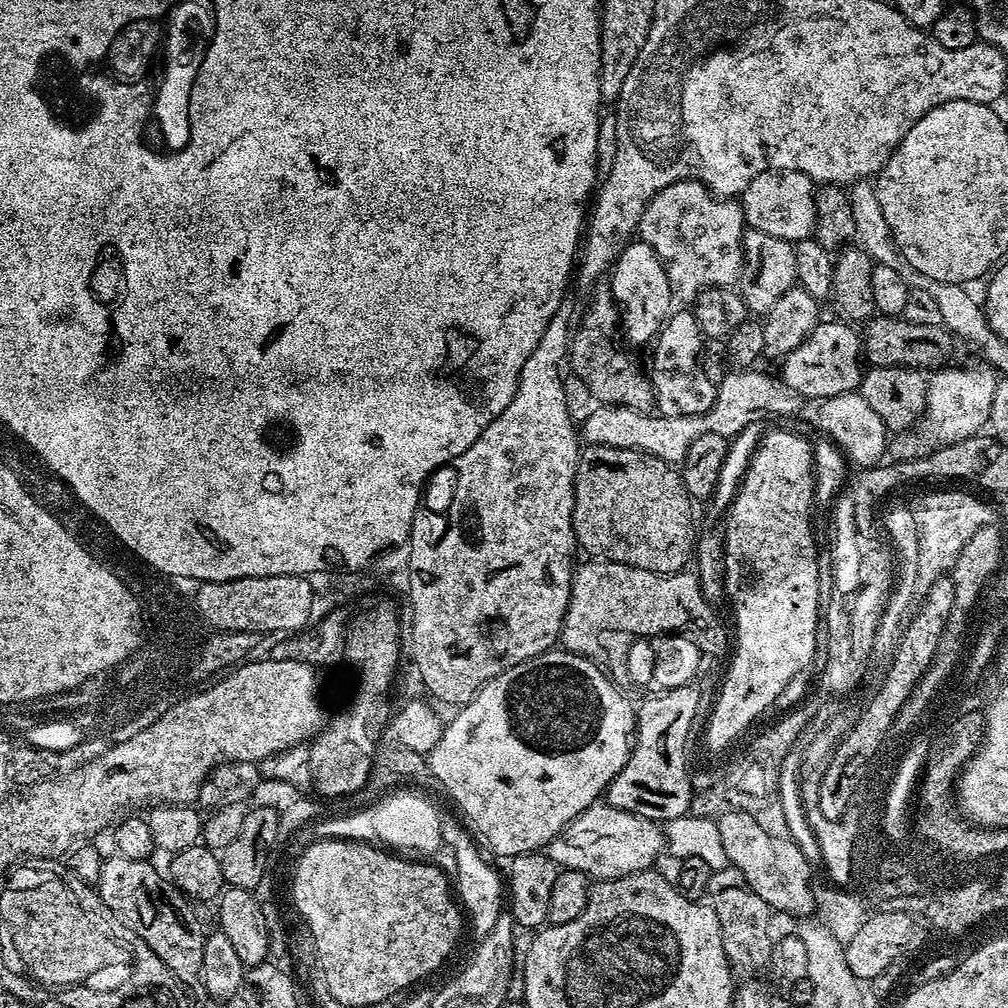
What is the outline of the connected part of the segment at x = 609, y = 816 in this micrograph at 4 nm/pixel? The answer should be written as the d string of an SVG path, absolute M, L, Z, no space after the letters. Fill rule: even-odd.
M597 802L566 825L549 842L546 851L557 869L578 870L599 882L649 871L665 848L664 829L657 821L618 810L606 802Z

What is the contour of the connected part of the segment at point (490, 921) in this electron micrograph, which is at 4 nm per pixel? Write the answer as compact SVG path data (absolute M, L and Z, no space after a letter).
M452 818L443 819L442 841L446 848L452 850L454 856L454 892L464 909L464 916L473 939L479 940L490 934L498 917L504 910L504 882L493 868L482 858L474 842L475 839Z

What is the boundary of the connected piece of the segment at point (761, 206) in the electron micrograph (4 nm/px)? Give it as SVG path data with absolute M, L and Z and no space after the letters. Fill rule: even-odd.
M763 172L762 174L758 174L752 179L750 186L746 186L746 190L740 193L738 203L741 210L744 212L744 223L748 228L758 230L762 234L774 234L774 238L782 238L789 242L807 240L813 235L816 227L816 193L814 191L814 181L812 181L809 176L802 174L801 172Z

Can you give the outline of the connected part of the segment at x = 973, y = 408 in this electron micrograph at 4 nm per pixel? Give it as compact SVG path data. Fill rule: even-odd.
M945 366L935 369L928 380L928 393L922 396L922 411L915 421L913 432L900 436L891 441L890 452L896 460L917 460L920 456L929 456L934 450L950 446L954 442L962 442L966 438L977 435L980 427L985 427L990 418L990 406L994 402L994 390L996 389L997 373L987 366L980 368L952 368Z

